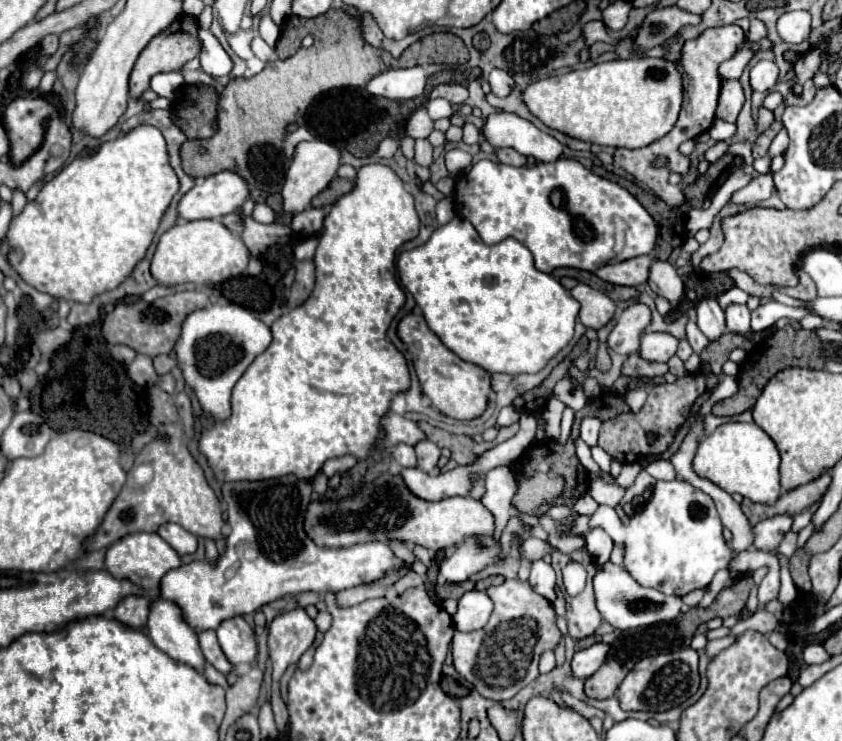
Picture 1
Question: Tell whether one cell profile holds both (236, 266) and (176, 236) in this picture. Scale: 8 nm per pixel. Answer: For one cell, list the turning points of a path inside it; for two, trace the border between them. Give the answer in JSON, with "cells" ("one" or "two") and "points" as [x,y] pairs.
{"cells":"one","points":[[218,264]]}

